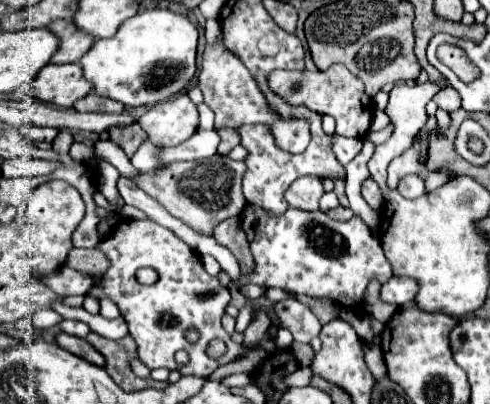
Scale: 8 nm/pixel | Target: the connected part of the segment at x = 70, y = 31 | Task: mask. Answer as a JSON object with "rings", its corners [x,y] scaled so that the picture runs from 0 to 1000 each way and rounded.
{"rings":[[[110,52],[106,62],[98,62],[98,72],[127,97],[122,121],[106,141],[106,156],[163,156],[167,136],[196,101],[196,92],[163,77],[147,52]]]}

